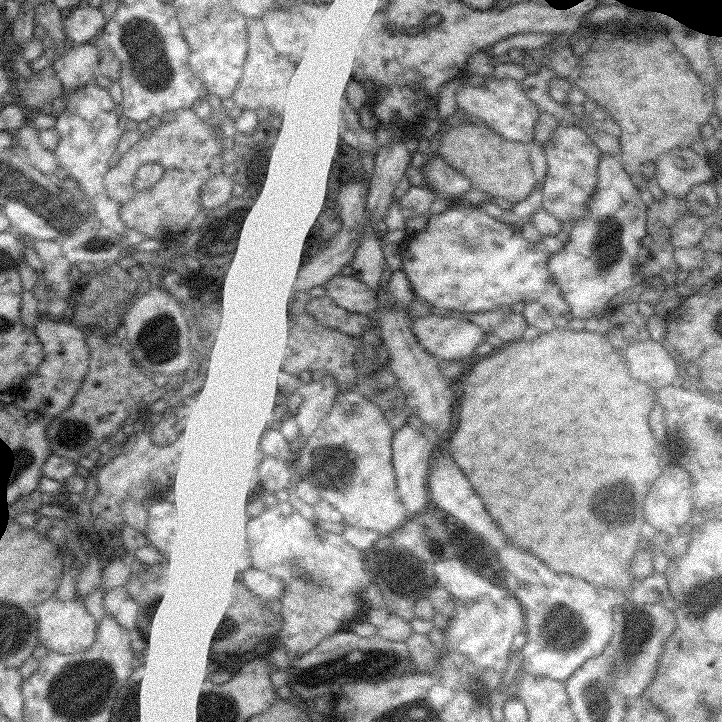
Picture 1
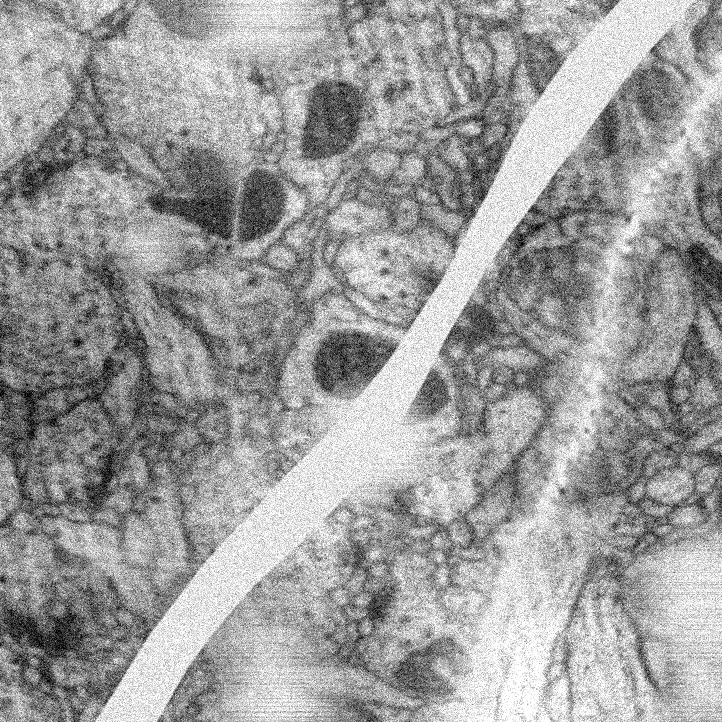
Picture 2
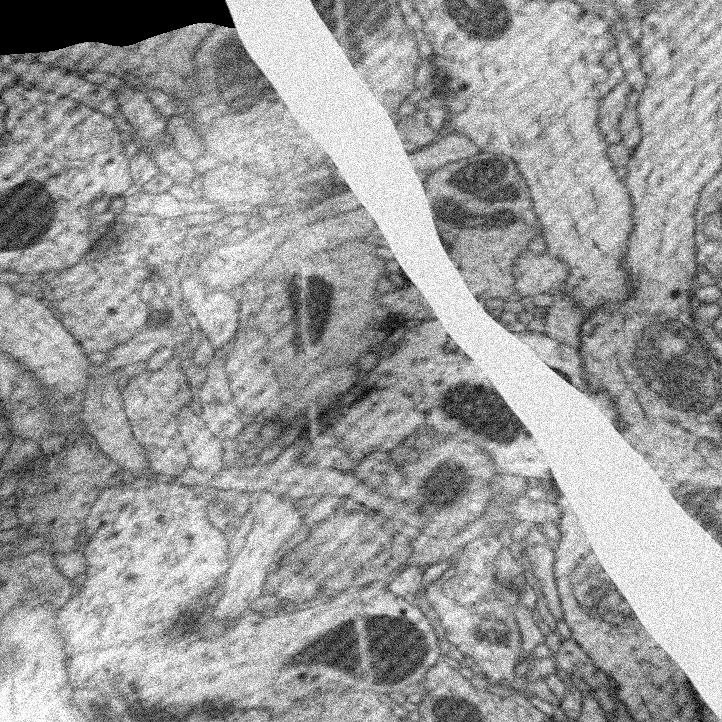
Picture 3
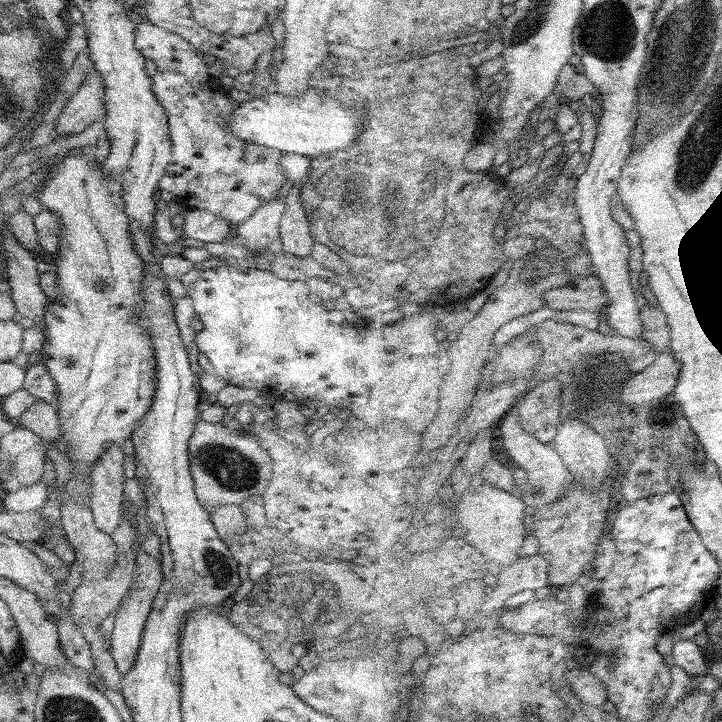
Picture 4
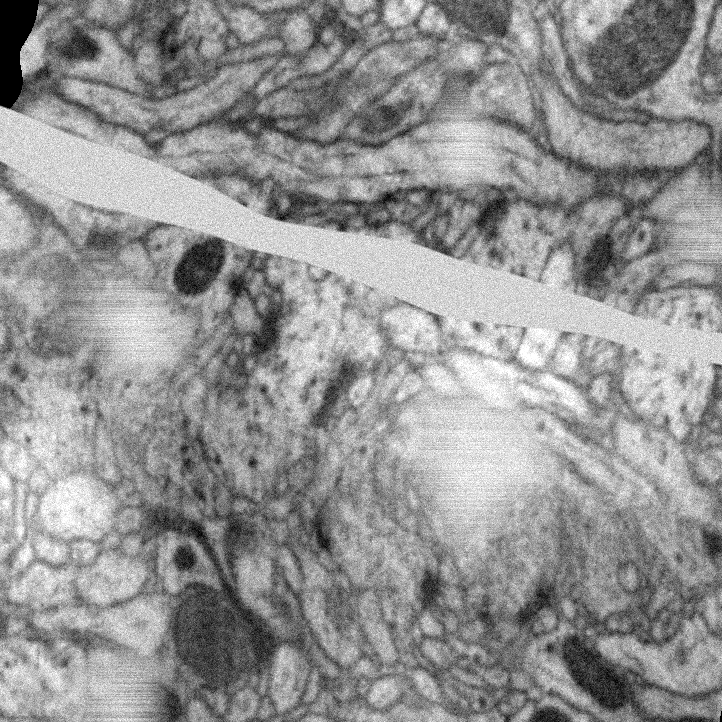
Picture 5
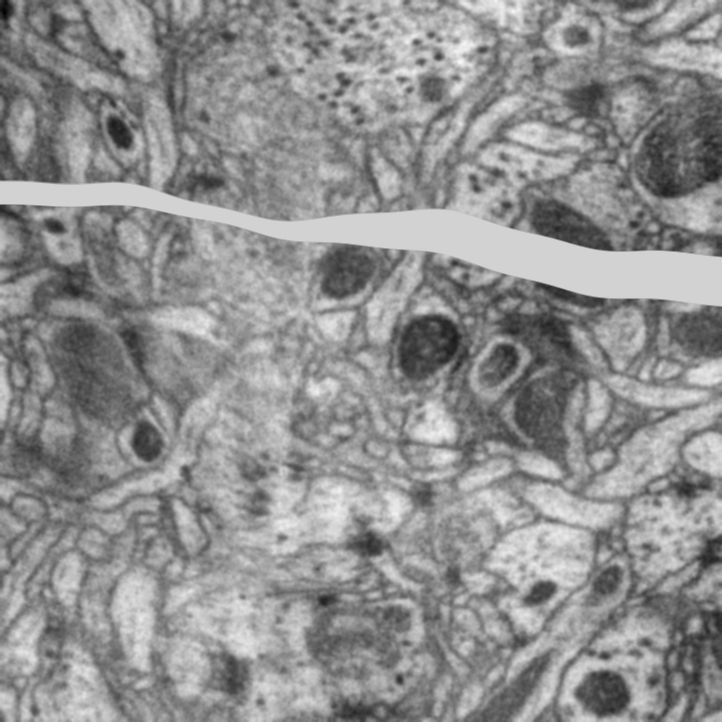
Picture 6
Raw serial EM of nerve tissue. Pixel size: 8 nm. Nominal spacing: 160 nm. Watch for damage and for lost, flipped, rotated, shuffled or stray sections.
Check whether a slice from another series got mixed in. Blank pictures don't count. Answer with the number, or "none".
1

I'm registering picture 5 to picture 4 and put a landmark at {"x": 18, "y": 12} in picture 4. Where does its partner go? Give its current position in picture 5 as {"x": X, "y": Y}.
{"x": 712, "y": 87}

